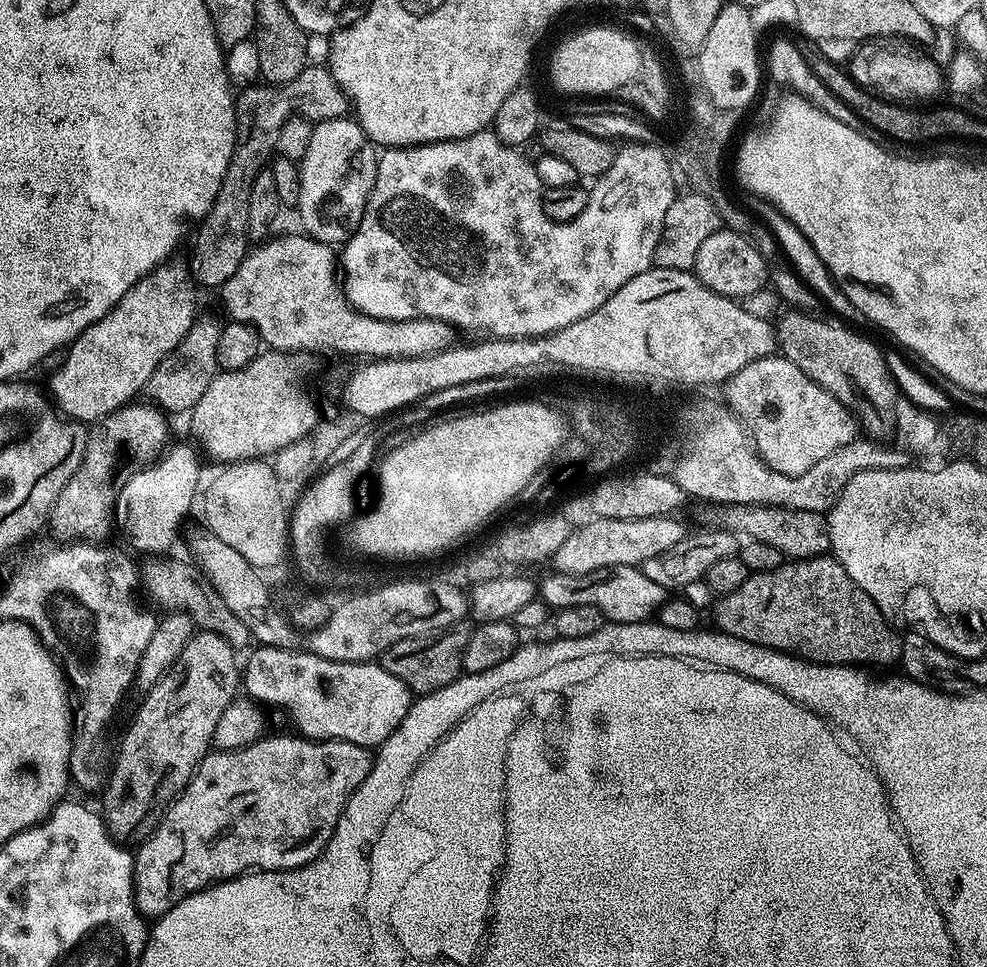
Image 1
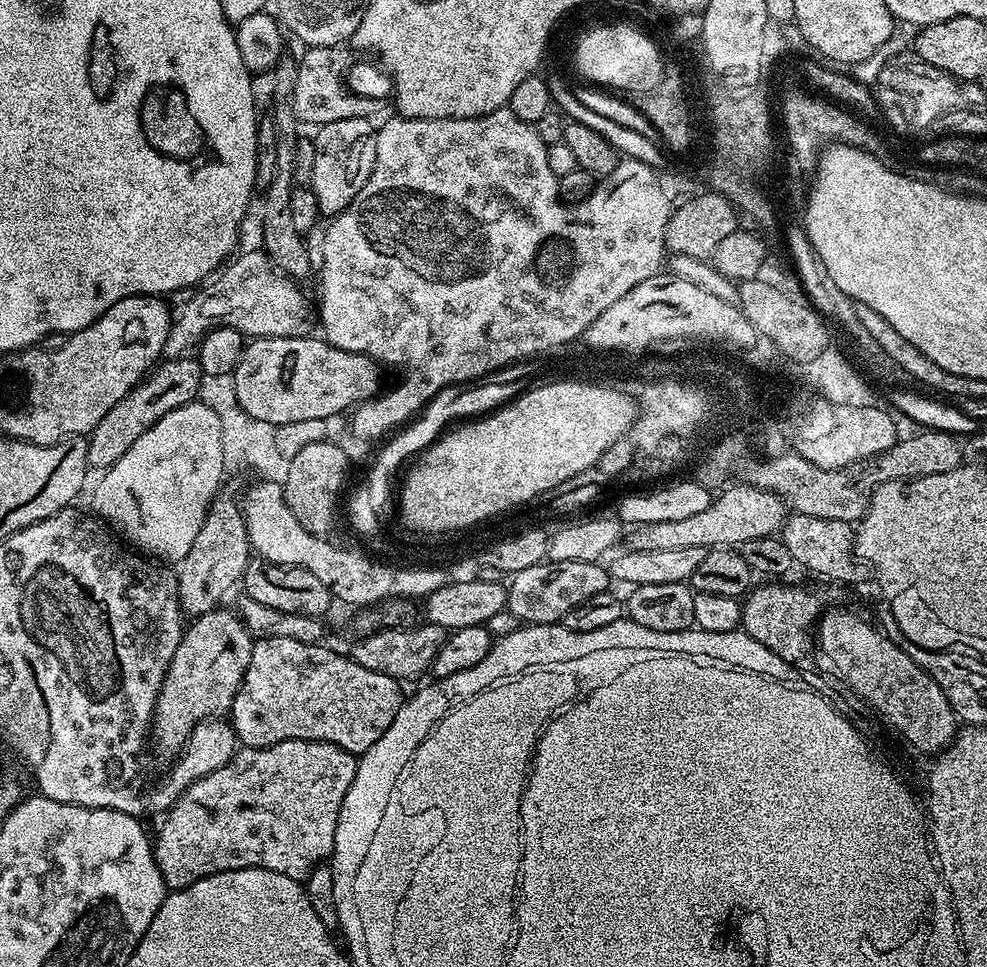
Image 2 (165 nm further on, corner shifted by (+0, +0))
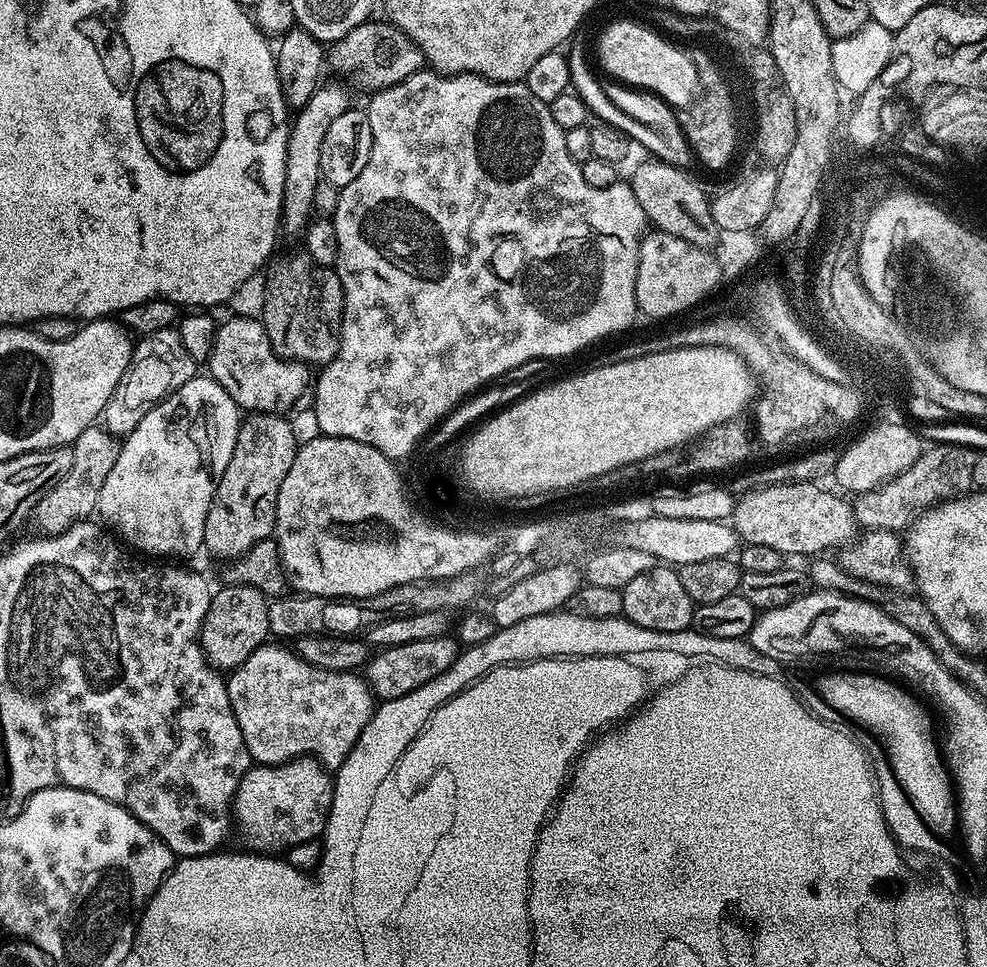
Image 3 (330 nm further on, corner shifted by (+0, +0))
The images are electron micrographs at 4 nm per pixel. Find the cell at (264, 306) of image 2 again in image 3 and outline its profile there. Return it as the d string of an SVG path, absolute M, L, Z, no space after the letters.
M175 327L158 330L154 334L137 339L132 349L132 365L126 370L122 382L118 382L112 400L106 402L102 413L103 427L114 436L123 438L132 433L134 426L146 418L149 408L160 403L171 392L177 392L197 375L198 361L186 354L182 338Z

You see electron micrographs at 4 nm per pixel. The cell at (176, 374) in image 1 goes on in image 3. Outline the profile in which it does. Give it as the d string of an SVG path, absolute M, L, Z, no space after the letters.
M93 426L78 434L76 443L71 445L72 465L68 476L62 478L62 482L58 482L58 486L54 486L36 507L34 520L40 523L41 533L64 532L69 525L89 519L96 512L96 503L102 485L106 482L106 474L110 474L114 462L118 462L120 446L121 441L103 426Z

